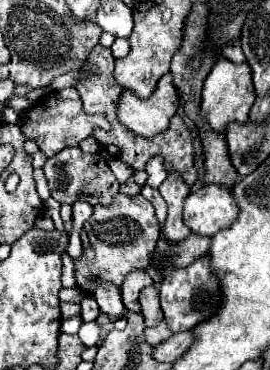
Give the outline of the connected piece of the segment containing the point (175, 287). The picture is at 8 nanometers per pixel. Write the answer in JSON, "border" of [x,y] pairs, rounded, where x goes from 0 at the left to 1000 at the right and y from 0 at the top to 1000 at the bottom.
{"border":[[[744,692],[693,724],[633,730],[589,778],[589,800],[596,800],[596,832],[611,849],[611,870],[633,881],[641,897],[678,897],[678,892],[715,892],[744,870],[796,854],[819,827],[826,789],[819,789],[811,751],[774,719],[774,697]]]}

